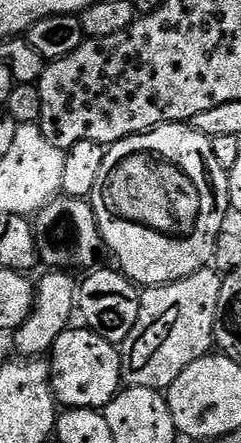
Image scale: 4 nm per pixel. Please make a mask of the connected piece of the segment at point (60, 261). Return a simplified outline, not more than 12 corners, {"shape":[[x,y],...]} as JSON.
{"shape":[[61,194],[35,213],[39,259],[91,269],[104,248],[91,203]]}

